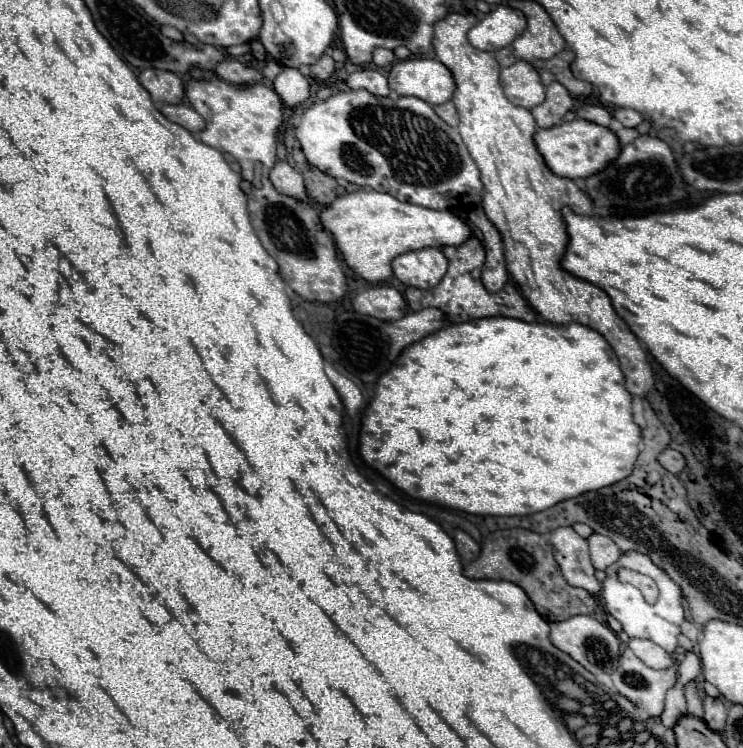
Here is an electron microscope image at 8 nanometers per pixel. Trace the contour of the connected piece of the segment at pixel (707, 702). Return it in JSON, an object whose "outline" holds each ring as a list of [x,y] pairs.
{"outline":[[[705,696],[703,708],[705,708],[703,720],[709,724],[709,728],[713,728],[715,732],[723,732],[725,720],[727,720],[727,708],[725,708],[725,704],[719,698]]]}

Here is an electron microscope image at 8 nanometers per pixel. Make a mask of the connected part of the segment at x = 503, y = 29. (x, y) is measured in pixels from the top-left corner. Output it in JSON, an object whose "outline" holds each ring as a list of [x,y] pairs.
{"outline":[[[499,6],[469,30],[469,42],[479,50],[495,52],[509,46],[517,36],[521,36],[523,30],[525,16],[513,8]]]}

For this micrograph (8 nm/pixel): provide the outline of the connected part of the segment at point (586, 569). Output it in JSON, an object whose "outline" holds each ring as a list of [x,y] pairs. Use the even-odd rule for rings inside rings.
{"outline":[[[561,527],[549,534],[549,540],[555,550],[555,560],[565,576],[565,580],[587,590],[591,596],[597,596],[601,584],[595,578],[595,568],[589,558],[587,540],[581,538],[572,527]]]}

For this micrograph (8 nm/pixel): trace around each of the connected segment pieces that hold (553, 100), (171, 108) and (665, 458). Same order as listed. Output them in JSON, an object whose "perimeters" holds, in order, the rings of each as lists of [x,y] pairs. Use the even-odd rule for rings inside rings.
{"perimeters":[[[[551,82],[545,88],[545,102],[535,106],[531,114],[539,128],[551,128],[561,124],[565,112],[571,110],[571,106],[573,106],[573,100],[565,90],[565,86],[561,86],[559,82]]],[[[163,104],[161,114],[175,124],[181,124],[189,132],[199,132],[205,128],[205,120],[187,104]]],[[[667,448],[667,450],[659,456],[659,464],[661,464],[663,468],[667,468],[669,472],[677,474],[677,472],[681,472],[681,470],[685,468],[685,458],[683,458],[681,452],[677,452],[677,450],[673,450],[673,448]]]]}

